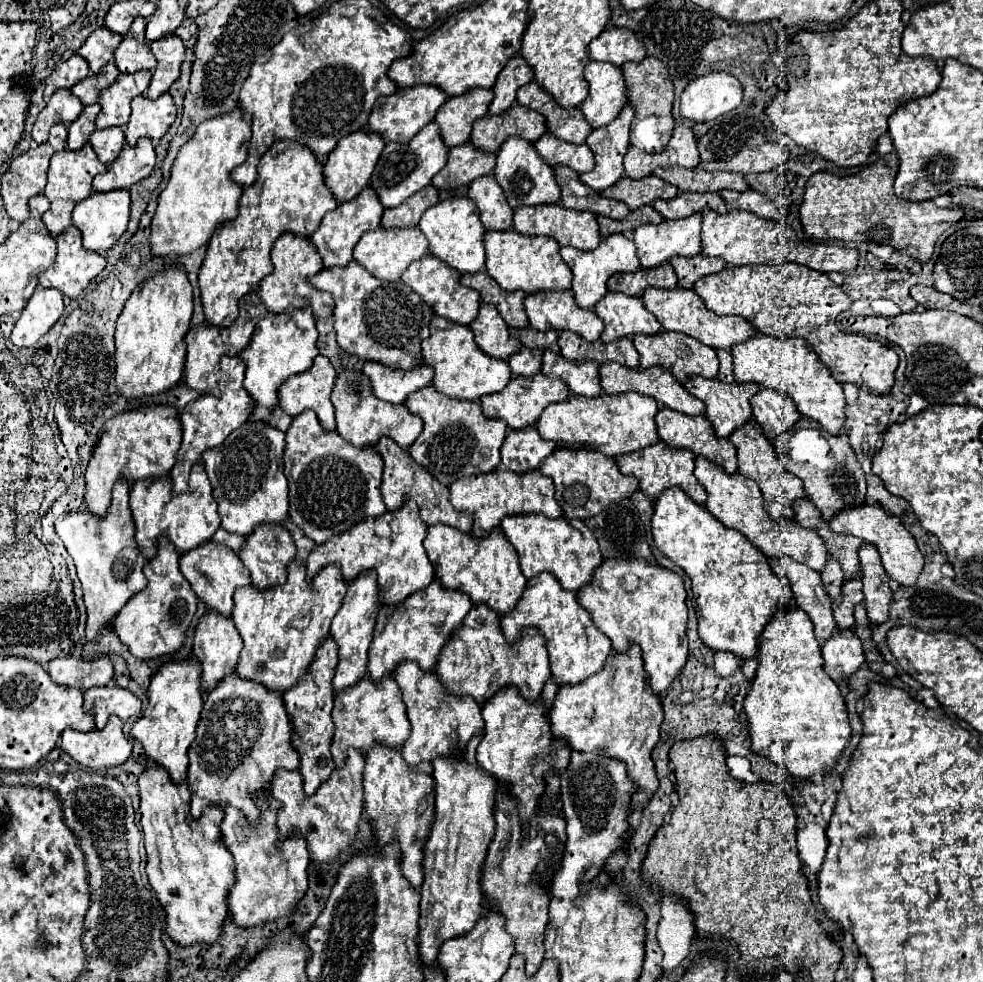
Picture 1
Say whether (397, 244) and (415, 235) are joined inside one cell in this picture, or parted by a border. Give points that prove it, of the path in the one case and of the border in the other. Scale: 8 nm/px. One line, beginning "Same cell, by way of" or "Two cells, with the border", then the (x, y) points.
Same cell, by way of (405, 235)

